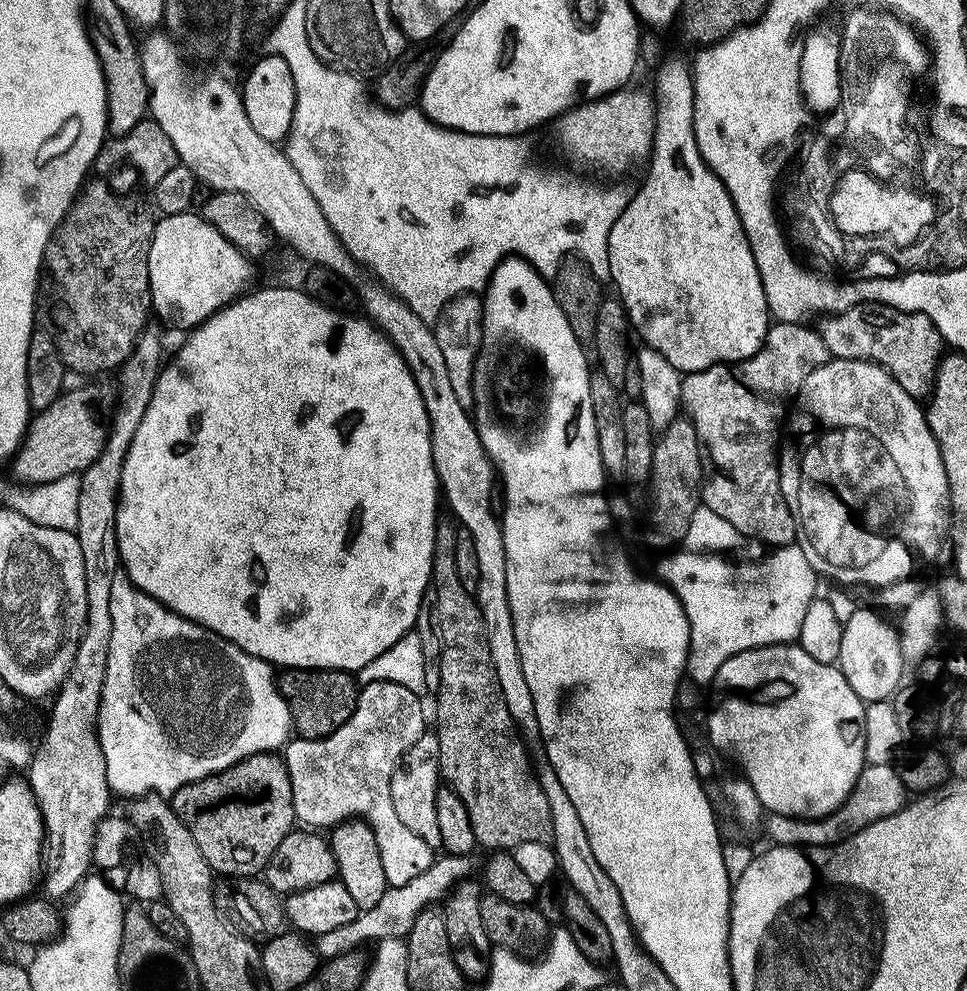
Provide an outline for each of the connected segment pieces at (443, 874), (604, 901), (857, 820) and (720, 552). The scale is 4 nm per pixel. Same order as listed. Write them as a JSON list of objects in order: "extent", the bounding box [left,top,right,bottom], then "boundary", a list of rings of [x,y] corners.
[{"extent":[314,856,460,959],"boundary":[[[442,856],[433,861],[433,864],[410,882],[400,887],[390,886],[376,906],[370,910],[357,913],[357,916],[347,923],[346,926],[328,931],[317,937],[314,947],[317,955],[323,959],[337,957],[338,954],[355,951],[362,943],[379,942],[381,940],[403,939],[414,924],[414,920],[422,909],[431,907],[443,901],[452,891],[459,879],[460,874],[456,870],[457,864],[451,857]]]},{"extent":[550,806,650,962],"boundary":[[[553,806],[550,810],[551,816],[551,841],[556,854],[557,867],[561,875],[568,880],[567,885],[578,892],[592,912],[604,923],[612,941],[613,956],[618,954],[638,954],[644,962],[648,962],[650,957],[643,948],[632,931],[632,926],[625,914],[625,907],[622,906],[621,894],[614,882],[610,881],[610,876],[599,866],[598,860],[594,857],[594,852],[590,847],[589,839],[586,837],[586,830],[583,829],[582,820],[578,812],[570,806]]]},{"extent":[764,764,906,846],"boundary":[[[868,764],[861,770],[854,790],[848,795],[848,801],[836,812],[819,820],[806,820],[771,813],[765,821],[764,828],[765,830],[767,828],[769,836],[773,839],[771,841],[778,846],[832,846],[847,839],[858,830],[902,810],[905,803],[906,790],[902,786],[902,778],[898,778],[895,767],[892,764]]]},{"extent":[659,508,818,686],"boundary":[[[699,508],[690,518],[683,545],[669,551],[660,564],[659,579],[682,602],[690,622],[690,646],[686,676],[697,686],[711,685],[726,658],[771,644],[791,644],[799,641],[802,622],[812,600],[817,599],[818,577],[806,554],[796,544],[773,548],[738,534],[726,518],[718,518],[714,510]]]}]

